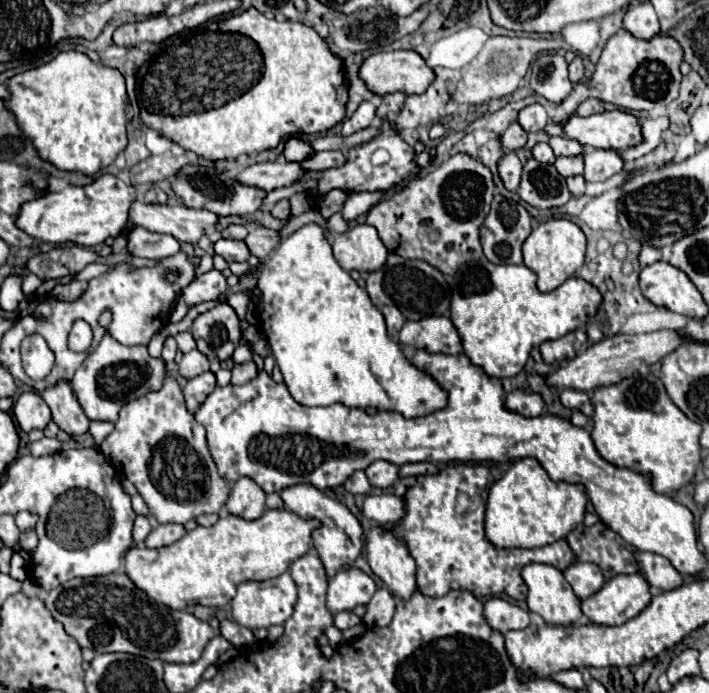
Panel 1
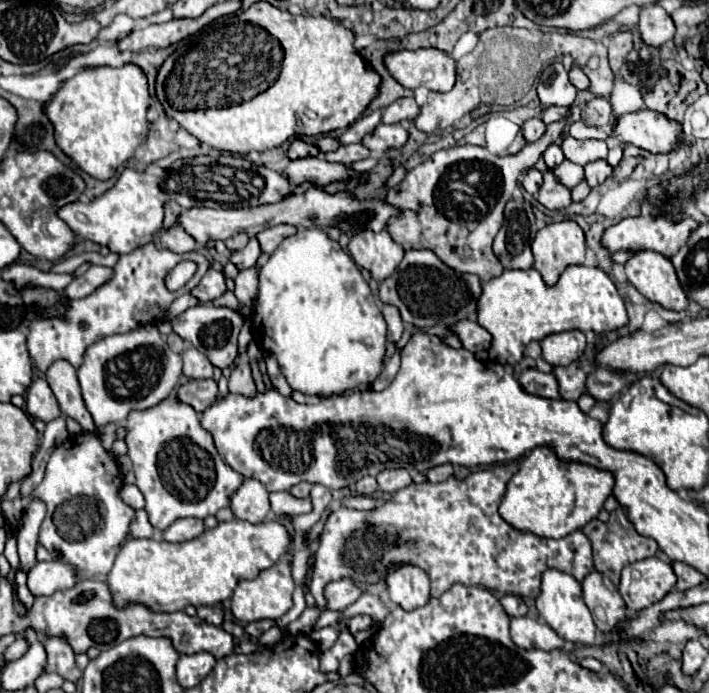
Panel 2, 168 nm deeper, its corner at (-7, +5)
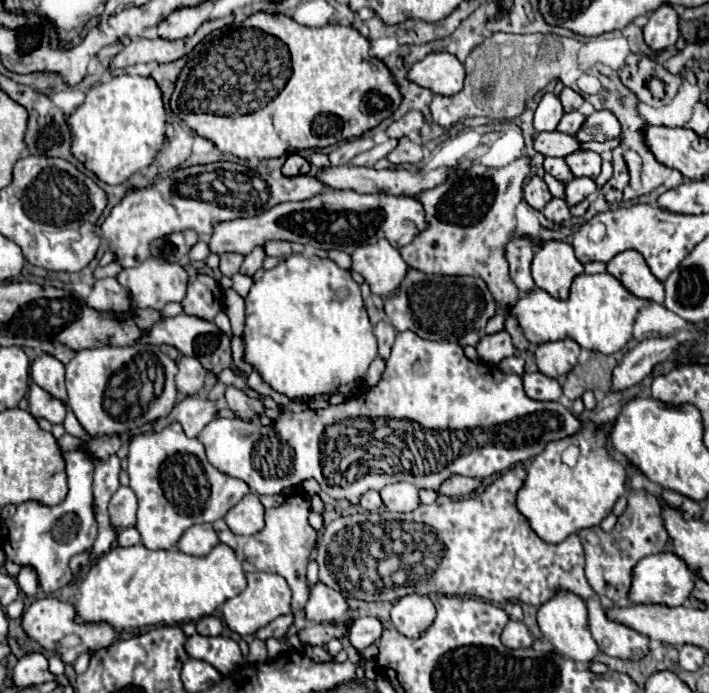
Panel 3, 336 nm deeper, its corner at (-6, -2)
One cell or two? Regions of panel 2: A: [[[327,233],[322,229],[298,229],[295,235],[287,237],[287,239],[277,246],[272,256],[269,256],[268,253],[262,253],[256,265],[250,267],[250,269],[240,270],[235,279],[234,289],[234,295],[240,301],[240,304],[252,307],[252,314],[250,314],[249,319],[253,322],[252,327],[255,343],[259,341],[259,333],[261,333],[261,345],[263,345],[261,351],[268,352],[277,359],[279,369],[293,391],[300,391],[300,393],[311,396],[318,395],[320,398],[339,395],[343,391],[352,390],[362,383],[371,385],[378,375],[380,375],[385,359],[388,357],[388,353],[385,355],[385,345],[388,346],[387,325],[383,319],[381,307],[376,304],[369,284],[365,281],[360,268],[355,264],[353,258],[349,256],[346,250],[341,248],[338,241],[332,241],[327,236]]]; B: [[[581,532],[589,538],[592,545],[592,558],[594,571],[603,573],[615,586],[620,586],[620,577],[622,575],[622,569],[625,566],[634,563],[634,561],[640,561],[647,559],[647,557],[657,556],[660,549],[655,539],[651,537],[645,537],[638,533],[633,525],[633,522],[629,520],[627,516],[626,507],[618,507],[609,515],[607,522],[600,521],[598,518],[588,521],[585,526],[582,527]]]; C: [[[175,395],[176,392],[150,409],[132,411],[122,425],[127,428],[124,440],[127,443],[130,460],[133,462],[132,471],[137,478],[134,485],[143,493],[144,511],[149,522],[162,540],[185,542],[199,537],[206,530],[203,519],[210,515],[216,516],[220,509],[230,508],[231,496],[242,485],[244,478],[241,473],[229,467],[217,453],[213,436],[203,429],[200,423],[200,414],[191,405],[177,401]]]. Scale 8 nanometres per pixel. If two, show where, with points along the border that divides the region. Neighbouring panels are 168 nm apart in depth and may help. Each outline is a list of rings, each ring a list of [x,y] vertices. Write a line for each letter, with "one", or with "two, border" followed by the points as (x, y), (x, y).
A: two, border (271, 256), (260, 267), (257, 278), (257, 292), (252, 306)
B: one
C: two, border (202, 519), (198, 517), (179, 518), (160, 534)

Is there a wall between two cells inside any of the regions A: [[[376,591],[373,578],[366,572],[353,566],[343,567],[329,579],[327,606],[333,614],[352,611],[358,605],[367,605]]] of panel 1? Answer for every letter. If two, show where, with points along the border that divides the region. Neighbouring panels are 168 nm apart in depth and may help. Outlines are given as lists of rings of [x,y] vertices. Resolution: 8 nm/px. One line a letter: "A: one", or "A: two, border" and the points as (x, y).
A: one

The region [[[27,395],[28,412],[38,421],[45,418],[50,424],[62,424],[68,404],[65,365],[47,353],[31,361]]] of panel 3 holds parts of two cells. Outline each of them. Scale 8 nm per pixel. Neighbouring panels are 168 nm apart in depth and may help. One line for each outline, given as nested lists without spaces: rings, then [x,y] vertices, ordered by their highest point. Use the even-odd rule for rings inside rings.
[[[40,353],[34,361],[31,361],[30,376],[30,382],[38,384],[40,388],[65,405],[68,404],[65,365],[60,360],[47,353]]]
[[[30,382],[27,395],[28,412],[38,421],[45,418],[50,424],[62,424],[67,413],[67,405],[48,394],[38,384]]]

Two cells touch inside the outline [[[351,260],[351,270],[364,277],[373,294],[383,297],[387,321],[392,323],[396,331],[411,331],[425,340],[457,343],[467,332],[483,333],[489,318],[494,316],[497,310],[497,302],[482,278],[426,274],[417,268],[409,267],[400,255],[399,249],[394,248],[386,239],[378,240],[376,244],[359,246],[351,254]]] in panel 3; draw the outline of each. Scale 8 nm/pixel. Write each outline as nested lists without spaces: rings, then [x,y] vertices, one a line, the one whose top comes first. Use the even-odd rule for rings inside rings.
[[[386,239],[359,246],[351,254],[351,260],[351,270],[362,275],[371,292],[380,297],[386,297],[398,288],[409,267],[399,249]]]
[[[408,267],[401,284],[383,297],[383,301],[387,321],[396,331],[411,331],[425,340],[452,343],[457,343],[467,332],[483,333],[489,318],[497,310],[497,302],[482,278],[426,274],[412,267]]]

